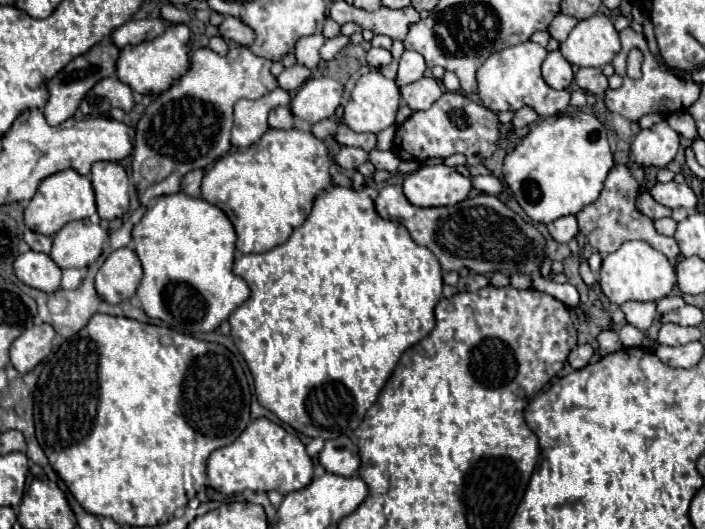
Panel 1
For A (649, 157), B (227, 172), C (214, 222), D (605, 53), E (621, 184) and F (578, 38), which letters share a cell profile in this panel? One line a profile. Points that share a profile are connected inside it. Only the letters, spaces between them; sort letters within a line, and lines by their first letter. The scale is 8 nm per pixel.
A
B
C
D F
E

